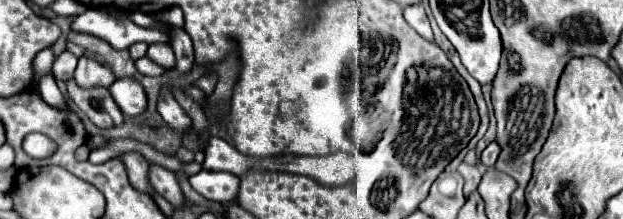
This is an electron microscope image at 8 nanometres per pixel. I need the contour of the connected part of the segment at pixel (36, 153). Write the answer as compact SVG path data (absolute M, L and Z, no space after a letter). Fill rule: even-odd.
M31 134L23 142L23 150L33 158L47 158L51 156L51 152L55 152L55 144L51 144L43 134Z

